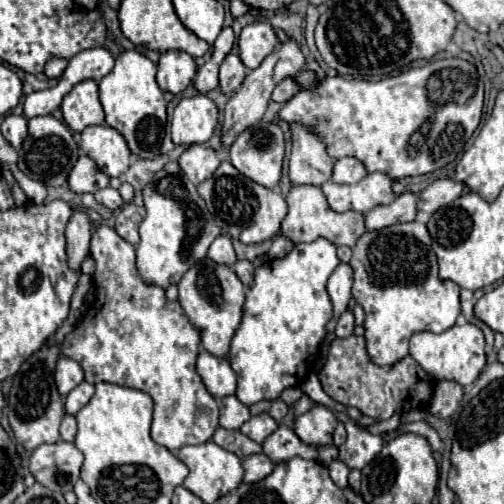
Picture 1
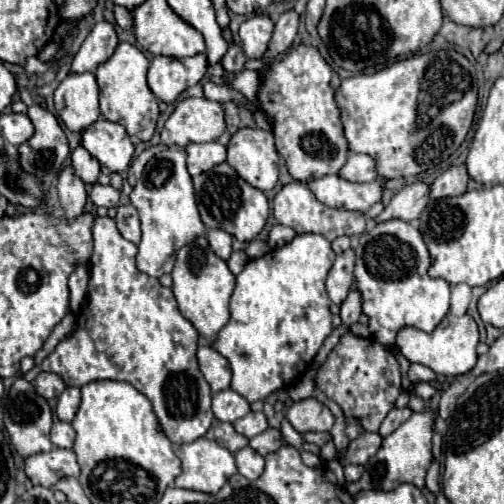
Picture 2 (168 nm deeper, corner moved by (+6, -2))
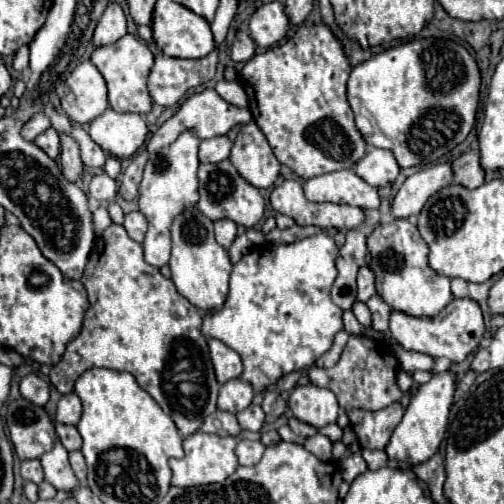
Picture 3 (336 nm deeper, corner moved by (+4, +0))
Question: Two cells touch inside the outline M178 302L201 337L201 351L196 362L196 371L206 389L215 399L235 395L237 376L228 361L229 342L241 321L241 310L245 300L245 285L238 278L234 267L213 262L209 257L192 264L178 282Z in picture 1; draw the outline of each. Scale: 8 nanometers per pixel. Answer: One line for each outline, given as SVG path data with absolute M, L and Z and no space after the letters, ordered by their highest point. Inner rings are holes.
M209 257L192 264L178 282L178 302L184 313L198 331L201 347L215 356L227 357L229 342L241 321L241 310L245 300L245 285L238 278L234 267L213 262Z
M202 348L198 354L196 371L215 399L235 395L237 376L227 357L215 356Z

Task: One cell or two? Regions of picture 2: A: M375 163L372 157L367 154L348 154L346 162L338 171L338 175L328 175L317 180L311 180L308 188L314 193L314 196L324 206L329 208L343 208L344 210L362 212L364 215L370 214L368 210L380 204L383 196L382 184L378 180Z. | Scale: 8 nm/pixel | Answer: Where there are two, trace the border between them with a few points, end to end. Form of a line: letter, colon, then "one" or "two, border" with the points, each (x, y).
A: two, border (337, 175), (352, 182), (377, 179)

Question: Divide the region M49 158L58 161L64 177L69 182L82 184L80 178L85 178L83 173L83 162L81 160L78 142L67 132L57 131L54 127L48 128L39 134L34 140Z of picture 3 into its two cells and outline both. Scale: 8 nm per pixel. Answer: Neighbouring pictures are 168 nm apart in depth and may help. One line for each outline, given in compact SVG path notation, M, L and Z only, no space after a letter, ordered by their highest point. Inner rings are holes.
M50 127L42 134L39 134L33 142L44 150L44 153L48 154L49 158L58 161L60 157L60 138L59 131L55 130L54 127Z
M59 131L60 157L58 163L69 182L82 184L85 178L78 142L67 132Z

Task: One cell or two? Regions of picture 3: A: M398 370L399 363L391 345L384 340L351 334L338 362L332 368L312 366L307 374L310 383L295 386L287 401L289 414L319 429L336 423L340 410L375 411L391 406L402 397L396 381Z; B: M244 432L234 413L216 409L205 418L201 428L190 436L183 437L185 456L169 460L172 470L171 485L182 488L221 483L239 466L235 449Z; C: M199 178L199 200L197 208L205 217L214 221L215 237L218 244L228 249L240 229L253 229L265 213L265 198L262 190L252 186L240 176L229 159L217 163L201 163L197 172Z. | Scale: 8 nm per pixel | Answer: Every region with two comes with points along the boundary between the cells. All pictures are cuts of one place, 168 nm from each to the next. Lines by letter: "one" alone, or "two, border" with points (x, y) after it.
A: two, border (310, 383), (327, 387), (335, 396), (340, 409)
B: two, border (199, 430), (219, 435), (241, 436)
C: two, border (214, 222), (221, 217), (228, 217), (238, 228)

